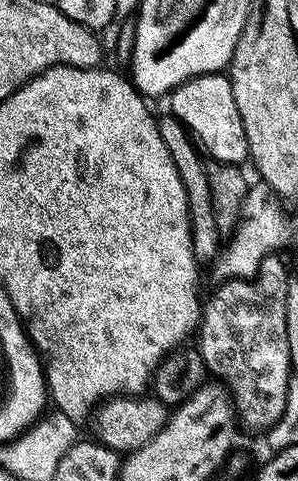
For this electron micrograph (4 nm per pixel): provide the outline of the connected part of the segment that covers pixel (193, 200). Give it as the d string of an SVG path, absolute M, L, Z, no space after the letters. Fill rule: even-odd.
M165 116L157 118L158 130L160 131L160 139L164 139L164 147L168 147L168 155L172 155L172 163L184 183L184 191L188 199L188 211L190 212L190 234L192 235L194 258L199 263L206 263L206 261L210 263L220 253L218 240L223 240L224 234L216 227L216 215L212 212L212 187L208 187L206 165L204 160L202 161L203 154L200 152L190 130L177 117Z

